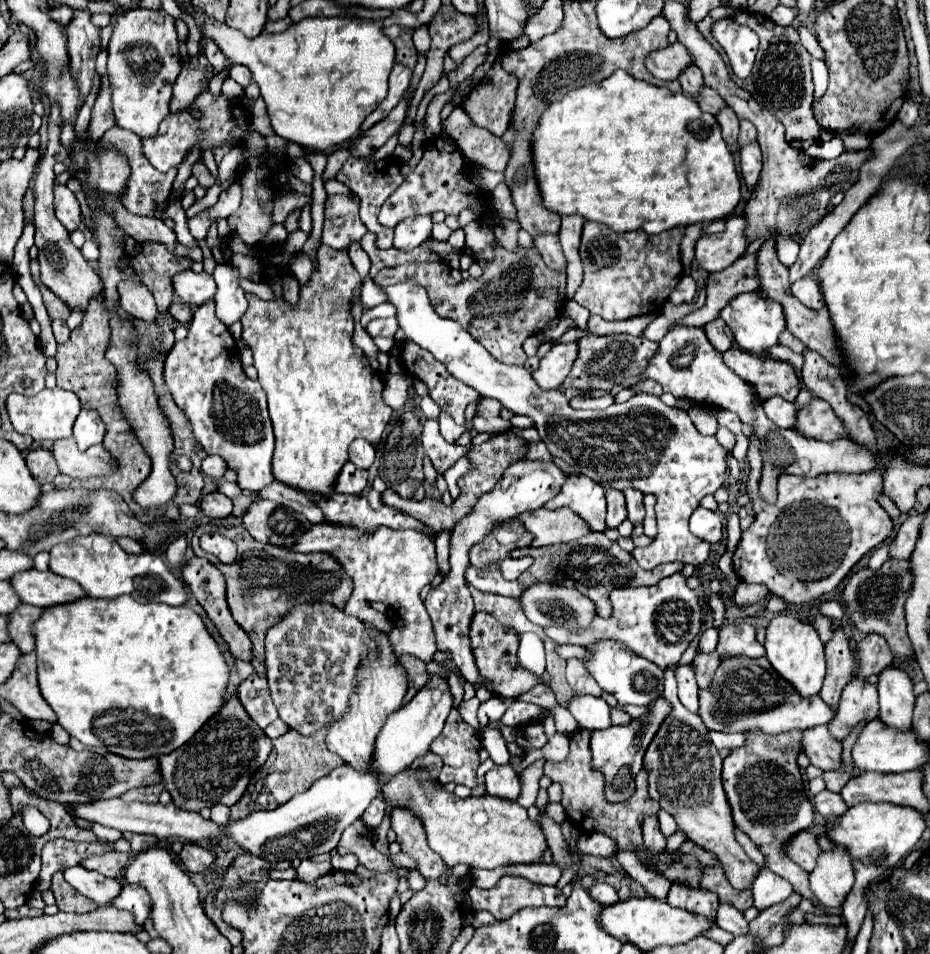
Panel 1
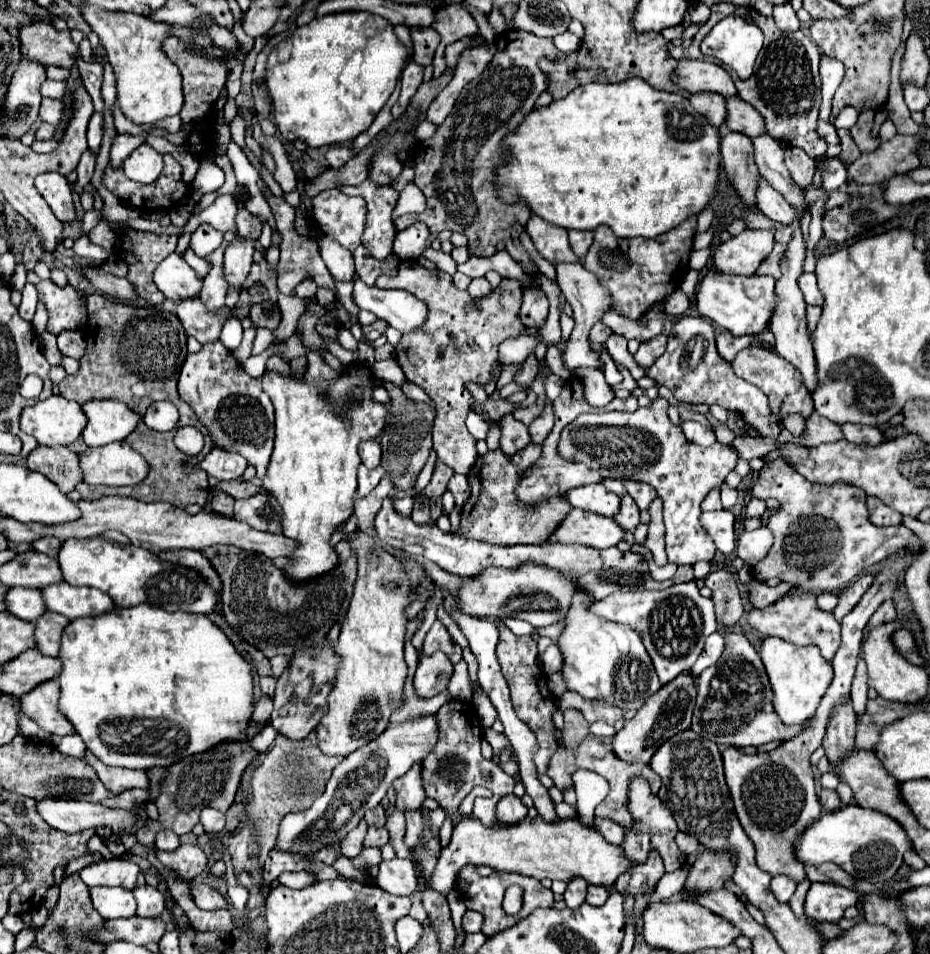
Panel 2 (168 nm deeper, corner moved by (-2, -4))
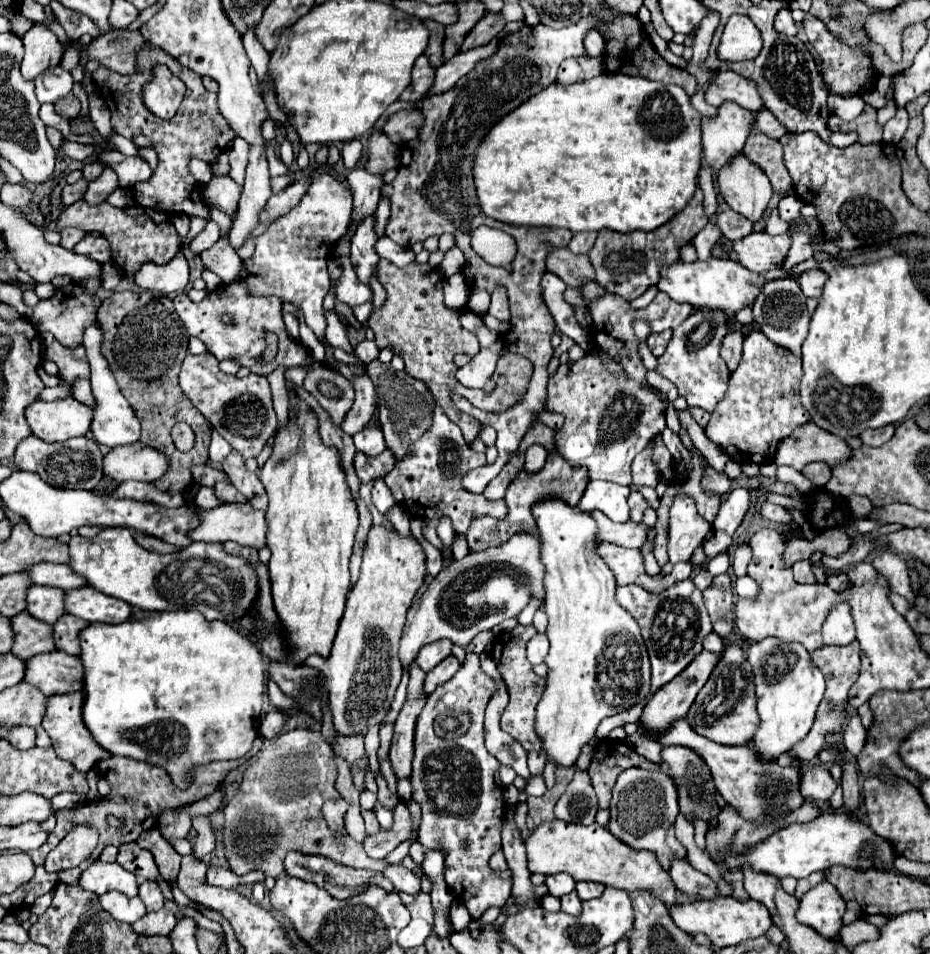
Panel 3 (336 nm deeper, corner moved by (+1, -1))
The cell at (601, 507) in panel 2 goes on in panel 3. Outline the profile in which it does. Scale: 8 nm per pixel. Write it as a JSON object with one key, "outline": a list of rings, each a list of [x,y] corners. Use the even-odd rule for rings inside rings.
{"outline":[[[591,481],[579,501],[581,511],[603,511],[609,519],[617,523],[629,521],[629,497],[631,489],[609,483],[609,481]]]}

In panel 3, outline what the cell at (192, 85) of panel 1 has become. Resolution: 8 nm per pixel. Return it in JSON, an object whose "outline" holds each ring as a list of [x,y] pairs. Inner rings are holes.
{"outline":[[[105,167],[101,177],[89,183],[89,187],[83,195],[83,201],[89,205],[101,205],[115,189],[117,189],[117,175]]]}

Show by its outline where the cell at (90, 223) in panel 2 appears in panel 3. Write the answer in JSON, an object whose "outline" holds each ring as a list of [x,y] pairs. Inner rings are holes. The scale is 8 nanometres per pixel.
{"outline":[[[73,227],[63,229],[61,231],[61,243],[59,245],[65,247],[65,249],[73,249],[75,243],[79,243],[83,239],[83,235],[85,235],[85,231],[81,231],[81,229],[73,229]]]}

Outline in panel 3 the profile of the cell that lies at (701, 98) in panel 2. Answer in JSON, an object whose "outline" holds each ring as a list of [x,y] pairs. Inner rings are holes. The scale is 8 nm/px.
{"outline":[[[723,103],[715,119],[701,119],[703,157],[711,169],[723,169],[729,159],[743,151],[755,119],[757,113],[733,103]]]}

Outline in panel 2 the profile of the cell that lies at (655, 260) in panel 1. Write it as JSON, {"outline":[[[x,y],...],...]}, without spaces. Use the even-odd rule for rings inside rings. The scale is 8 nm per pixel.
{"outline":[[[690,216],[684,224],[672,228],[670,232],[656,238],[632,238],[624,240],[612,234],[610,228],[600,226],[594,232],[594,242],[584,258],[584,268],[592,270],[600,286],[612,296],[612,312],[624,318],[640,318],[656,304],[662,304],[668,294],[672,294],[684,272],[688,270],[688,258],[692,252],[692,240],[696,232],[696,216]]]}

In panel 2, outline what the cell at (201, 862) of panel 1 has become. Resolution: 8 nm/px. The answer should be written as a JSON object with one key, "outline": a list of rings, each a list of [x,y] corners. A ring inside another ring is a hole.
{"outline":[[[182,844],[174,852],[158,850],[158,860],[166,866],[176,870],[184,880],[192,880],[208,868],[208,856],[192,844]]]}

